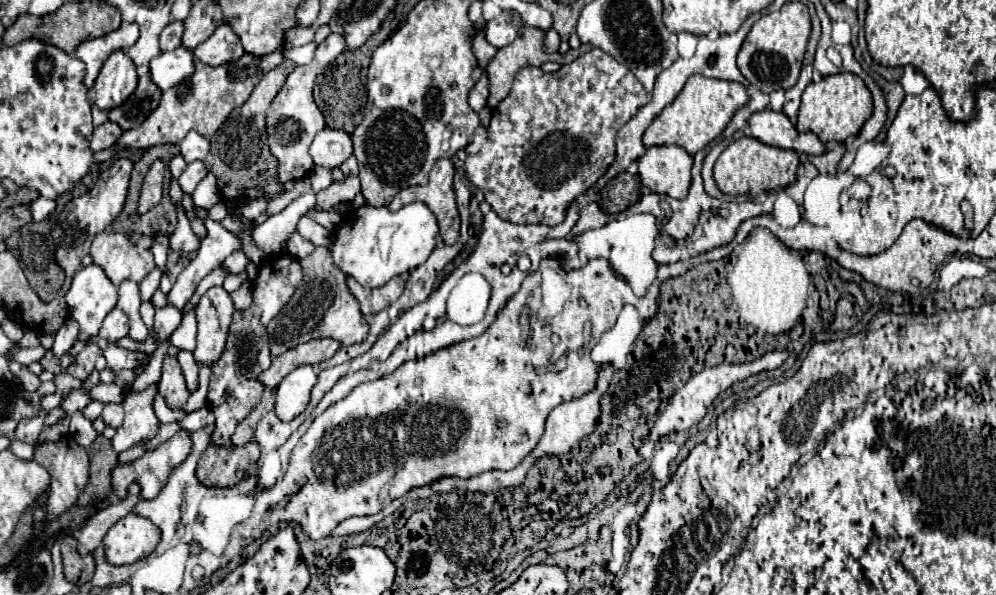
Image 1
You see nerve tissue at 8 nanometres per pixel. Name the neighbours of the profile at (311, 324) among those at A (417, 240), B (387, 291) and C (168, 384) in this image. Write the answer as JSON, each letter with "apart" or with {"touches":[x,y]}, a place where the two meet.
{"A":{"touches":[337,265]},"B":{"touches":[355,297]},"C":"apart"}

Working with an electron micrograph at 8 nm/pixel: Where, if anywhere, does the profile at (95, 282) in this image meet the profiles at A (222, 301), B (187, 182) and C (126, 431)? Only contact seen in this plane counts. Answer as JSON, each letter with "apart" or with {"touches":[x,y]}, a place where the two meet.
{"A":"apart","B":"apart","C":"apart"}

